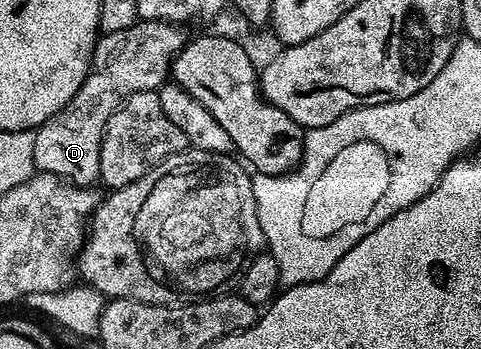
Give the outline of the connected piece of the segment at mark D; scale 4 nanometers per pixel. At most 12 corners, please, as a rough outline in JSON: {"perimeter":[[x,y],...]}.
{"perimeter":[[178,24],[103,33],[67,106],[35,130],[38,172],[99,181],[103,128],[158,90],[183,50]]}

